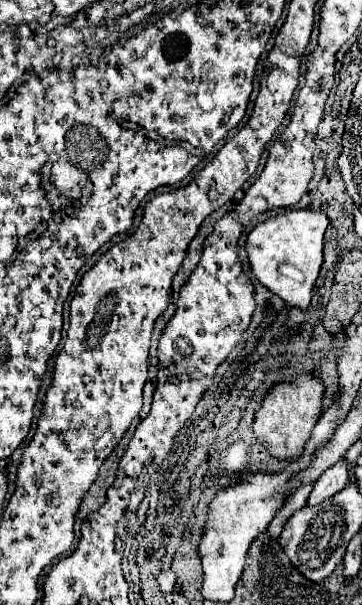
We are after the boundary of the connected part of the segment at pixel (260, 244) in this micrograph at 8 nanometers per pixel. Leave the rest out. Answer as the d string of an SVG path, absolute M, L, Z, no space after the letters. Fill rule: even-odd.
M295 209L259 223L247 237L247 253L253 275L285 303L307 309L311 303L313 285L323 265L323 235L329 227L329 217L323 211Z

